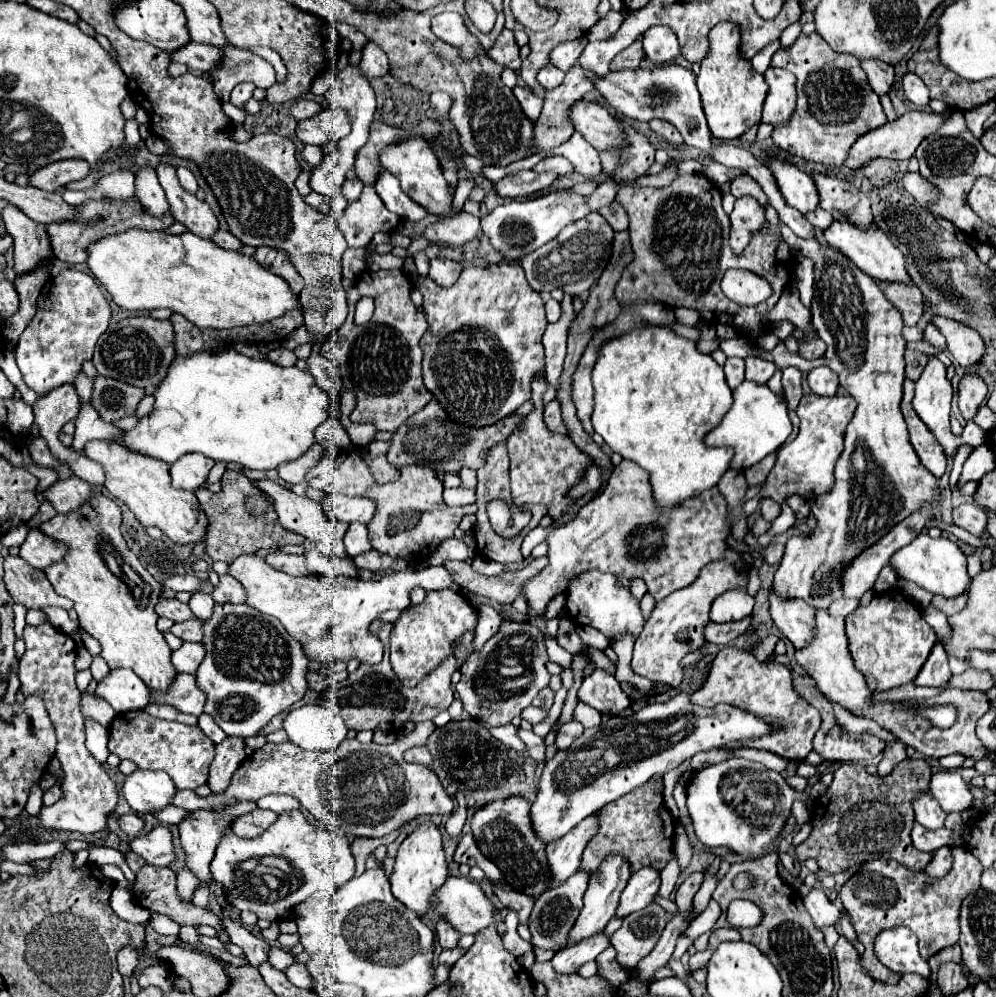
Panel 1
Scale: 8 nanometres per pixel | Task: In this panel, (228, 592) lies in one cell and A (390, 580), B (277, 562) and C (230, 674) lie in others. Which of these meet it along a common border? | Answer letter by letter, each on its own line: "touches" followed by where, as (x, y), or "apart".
A: touches (241, 584)
B: apart
C: touches (231, 602)

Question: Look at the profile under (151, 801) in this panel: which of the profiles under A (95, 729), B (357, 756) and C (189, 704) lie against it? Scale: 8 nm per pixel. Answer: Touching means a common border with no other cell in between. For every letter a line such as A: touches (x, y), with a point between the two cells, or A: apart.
A: apart
B: touches (172, 796)
C: apart

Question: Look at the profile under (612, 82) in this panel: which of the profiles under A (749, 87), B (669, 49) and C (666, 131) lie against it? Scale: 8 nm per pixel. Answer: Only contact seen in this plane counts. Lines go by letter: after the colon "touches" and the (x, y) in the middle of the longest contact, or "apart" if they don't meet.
A: touches (703, 109)
B: touches (666, 63)
C: touches (672, 125)

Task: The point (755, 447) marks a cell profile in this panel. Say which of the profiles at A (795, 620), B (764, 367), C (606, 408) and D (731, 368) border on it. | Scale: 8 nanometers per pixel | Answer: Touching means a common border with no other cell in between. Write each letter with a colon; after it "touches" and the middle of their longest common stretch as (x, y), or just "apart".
A: apart
B: touches (755, 381)
C: touches (716, 426)
D: touches (738, 384)

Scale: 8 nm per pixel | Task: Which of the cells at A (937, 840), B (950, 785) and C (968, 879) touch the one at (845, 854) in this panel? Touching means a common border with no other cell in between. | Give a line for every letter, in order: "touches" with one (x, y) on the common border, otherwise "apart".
A: touches (913, 843)
B: touches (928, 782)
C: touches (894, 861)

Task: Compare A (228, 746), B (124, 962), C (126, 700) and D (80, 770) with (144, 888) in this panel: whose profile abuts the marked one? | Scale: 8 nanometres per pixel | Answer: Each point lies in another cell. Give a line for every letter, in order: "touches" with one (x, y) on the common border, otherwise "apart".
A: apart
B: apart
C: apart
D: apart

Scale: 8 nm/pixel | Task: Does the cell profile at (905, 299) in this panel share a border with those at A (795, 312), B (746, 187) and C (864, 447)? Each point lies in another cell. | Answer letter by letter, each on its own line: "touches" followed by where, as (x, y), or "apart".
A: apart
B: apart
C: touches (889, 301)

